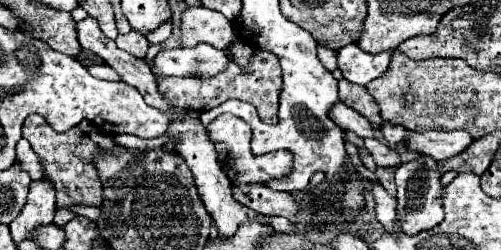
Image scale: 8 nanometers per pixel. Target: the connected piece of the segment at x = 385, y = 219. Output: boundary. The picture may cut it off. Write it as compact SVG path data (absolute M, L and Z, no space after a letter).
M373 183L373 197L375 197L375 213L377 221L385 227L387 233L395 233L397 227L397 213L395 213L395 197L391 197L379 183Z

